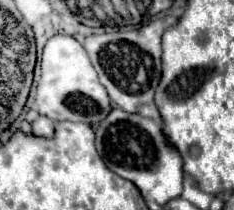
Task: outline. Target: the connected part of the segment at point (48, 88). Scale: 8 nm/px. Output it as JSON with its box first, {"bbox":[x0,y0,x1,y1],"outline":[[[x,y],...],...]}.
{"bbox":[35,35,113,127],"outline":[[[55,35],[47,41],[41,59],[41,81],[37,85],[35,103],[39,115],[49,117],[51,121],[81,121],[91,127],[97,127],[113,109],[107,89],[101,85],[97,71],[93,69],[87,51],[71,35]]]}

